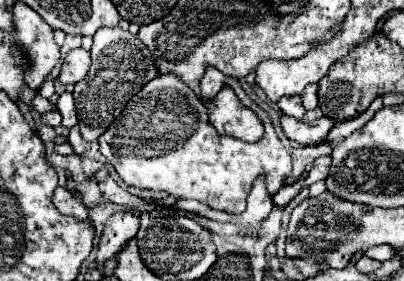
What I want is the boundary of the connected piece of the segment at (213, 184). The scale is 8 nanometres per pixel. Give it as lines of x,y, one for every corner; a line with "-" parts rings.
158,75
130,99
122,115
118,115
118,119
114,119
98,137
100,153
130,187
164,191
180,199
196,199
226,213
242,213
252,183
262,175
268,177
266,189
274,195
290,175
292,161
288,149
278,139
268,113
244,93
236,79
230,79
230,85
238,99
264,121
266,133
260,141
246,143
218,135
208,121
208,109
202,99
176,75

